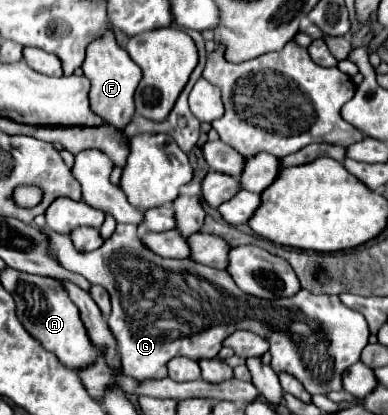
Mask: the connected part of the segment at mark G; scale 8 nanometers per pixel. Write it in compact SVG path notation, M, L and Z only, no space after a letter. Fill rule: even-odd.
M117 224L111 238L103 242L101 248L93 252L77 252L71 238L65 234L57 234L49 228L41 228L45 236L49 236L49 254L69 272L85 276L91 284L103 286L111 296L111 316L107 320L109 330L117 340L117 352L121 358L121 368L125 374L145 380L145 378L165 378L167 362L175 356L187 356L191 360L215 358L221 350L221 342L235 330L251 330L263 336L271 348L271 368L281 374L287 372L295 376L309 394L327 394L331 390L343 390L341 376L343 372L355 364L361 356L361 350L367 346L369 328L363 314L349 310L341 304L339 296L315 296L309 290L299 290L293 298L281 300L261 300L241 292L235 282L229 278L227 270L217 270L189 258L161 258L149 252L139 238L137 226L133 224Z

